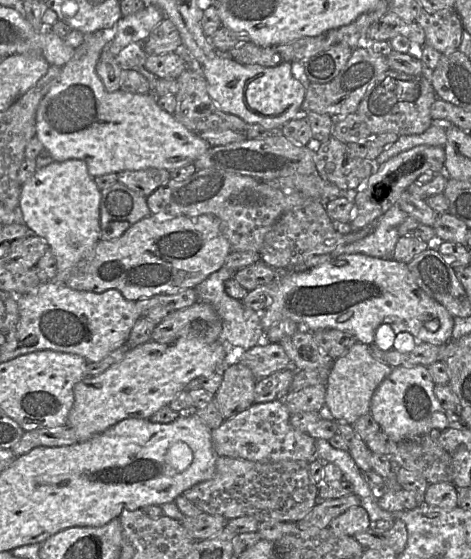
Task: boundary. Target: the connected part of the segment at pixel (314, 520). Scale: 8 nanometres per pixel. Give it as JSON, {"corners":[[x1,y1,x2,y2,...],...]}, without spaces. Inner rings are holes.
{"corners":[[354,494,343,496,336,499,319,501,310,513,301,521,296,522,300,529,309,527,325,528,329,523,347,511,349,508,359,506,360,501]]}

